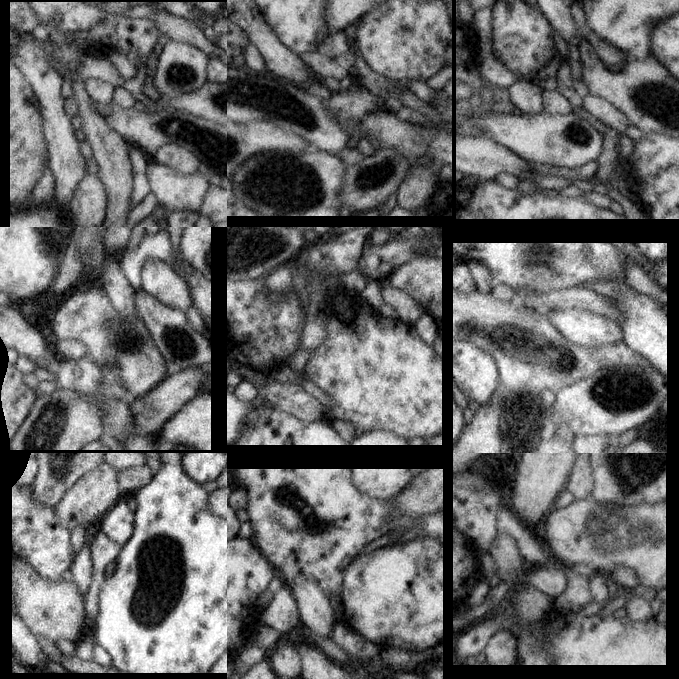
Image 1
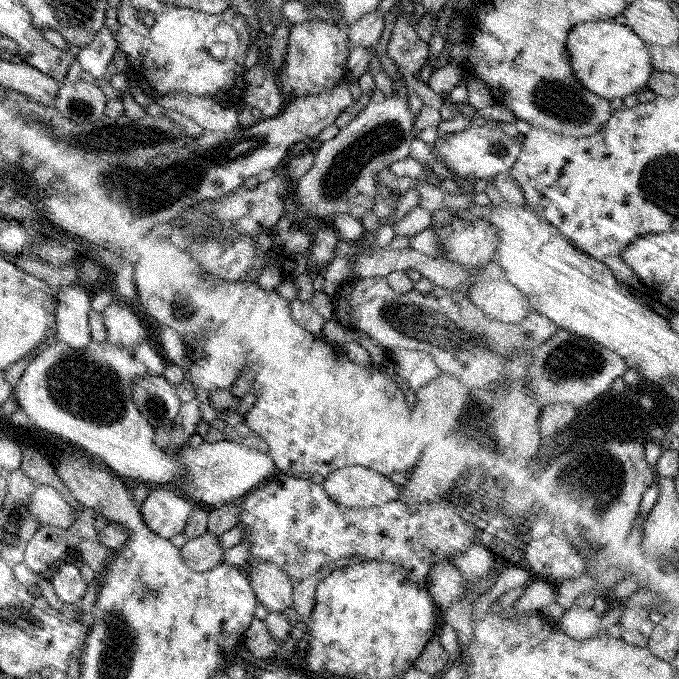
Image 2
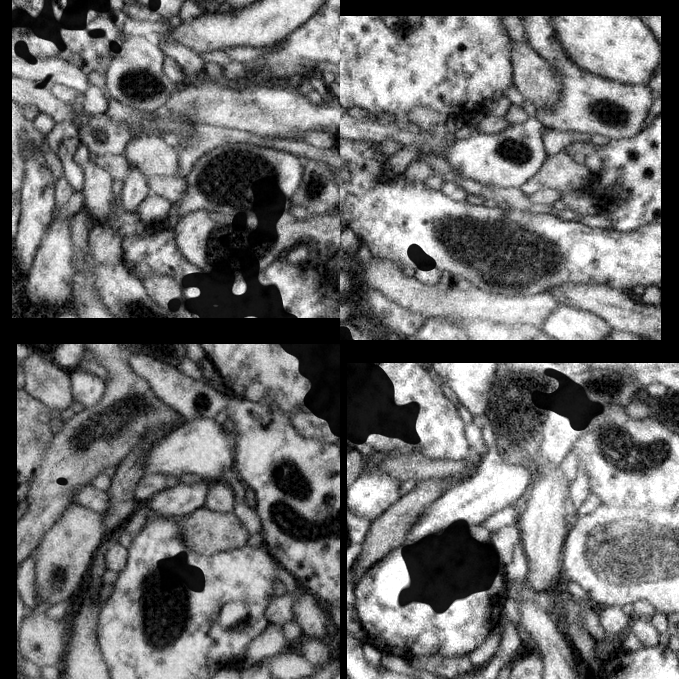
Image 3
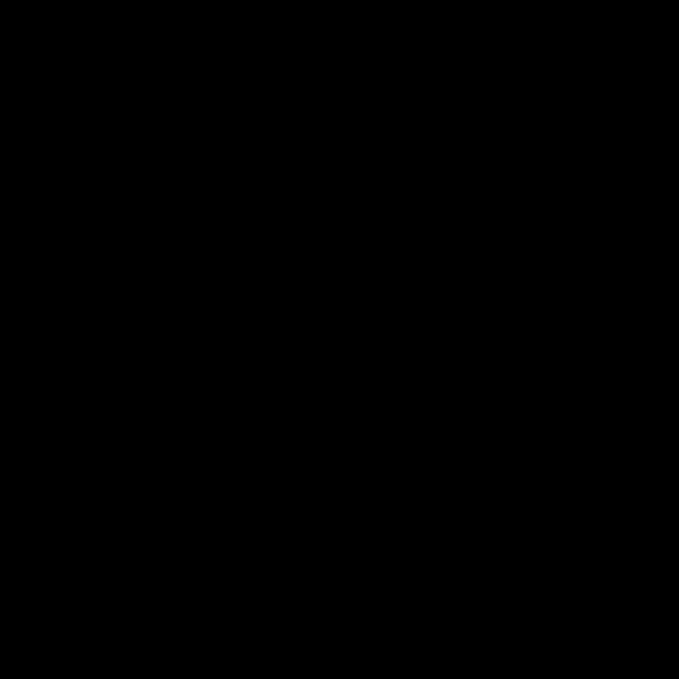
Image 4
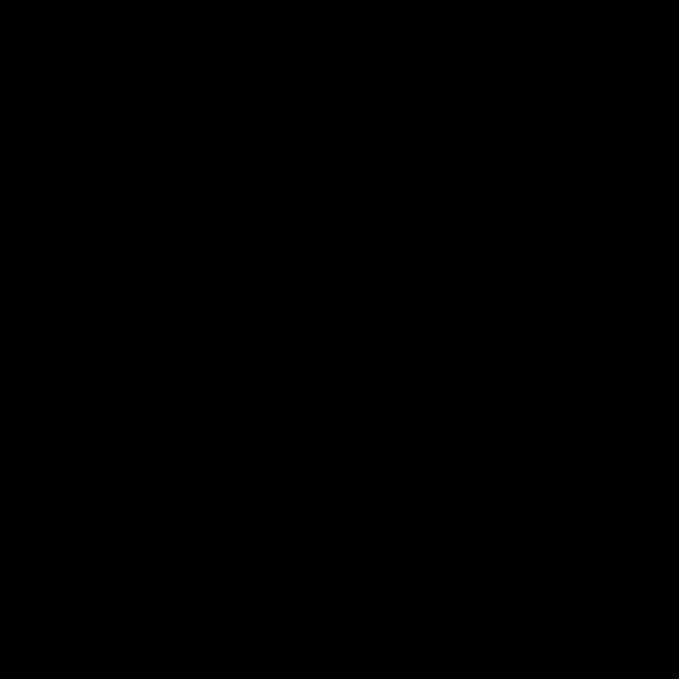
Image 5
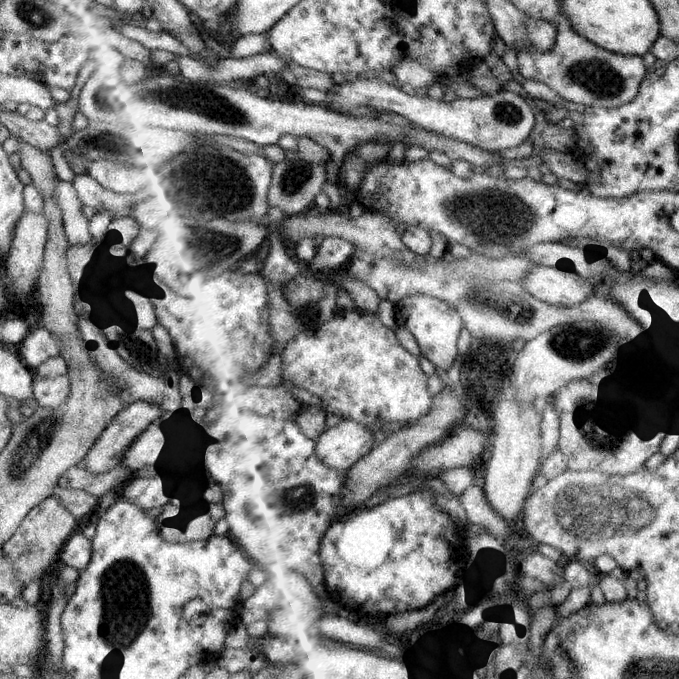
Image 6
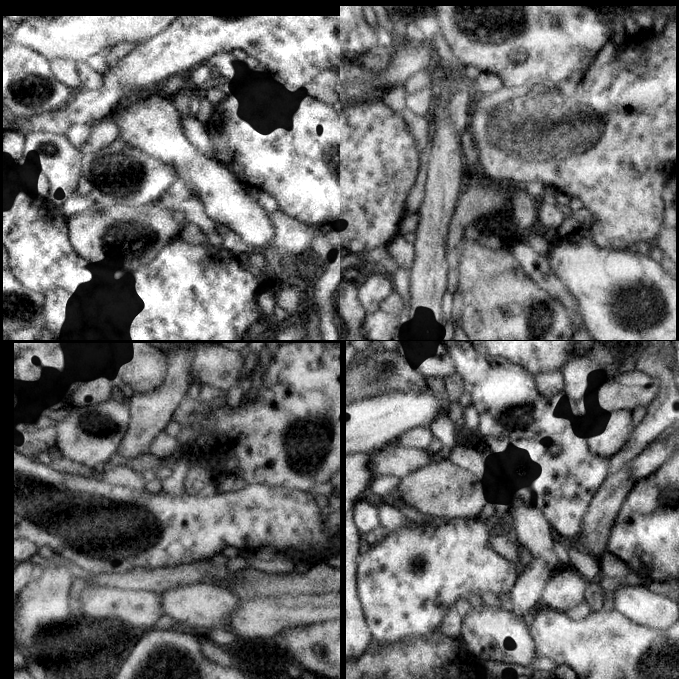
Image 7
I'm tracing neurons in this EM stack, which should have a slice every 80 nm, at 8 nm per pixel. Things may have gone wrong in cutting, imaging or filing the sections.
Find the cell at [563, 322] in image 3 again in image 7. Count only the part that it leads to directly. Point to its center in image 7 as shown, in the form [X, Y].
[204, 608]

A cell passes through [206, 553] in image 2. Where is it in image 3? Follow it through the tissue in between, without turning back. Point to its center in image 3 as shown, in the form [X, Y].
[208, 532]

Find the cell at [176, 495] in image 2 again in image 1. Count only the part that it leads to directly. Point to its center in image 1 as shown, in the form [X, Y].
[206, 465]

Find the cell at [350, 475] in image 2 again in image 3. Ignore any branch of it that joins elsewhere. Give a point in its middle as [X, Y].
[370, 496]

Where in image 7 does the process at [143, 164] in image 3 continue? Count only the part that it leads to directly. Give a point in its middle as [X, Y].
[54, 154]

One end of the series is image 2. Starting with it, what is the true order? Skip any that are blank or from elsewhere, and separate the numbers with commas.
2, 1, 6, 3, 7

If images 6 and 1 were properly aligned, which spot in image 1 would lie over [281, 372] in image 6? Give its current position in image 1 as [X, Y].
[320, 377]

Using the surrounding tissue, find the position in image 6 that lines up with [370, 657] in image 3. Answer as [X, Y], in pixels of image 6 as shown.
[335, 614]

